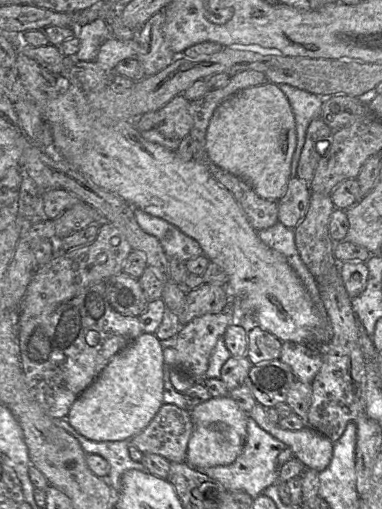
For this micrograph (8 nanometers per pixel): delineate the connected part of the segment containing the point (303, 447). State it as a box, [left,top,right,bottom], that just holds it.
[248,403,334,472]

